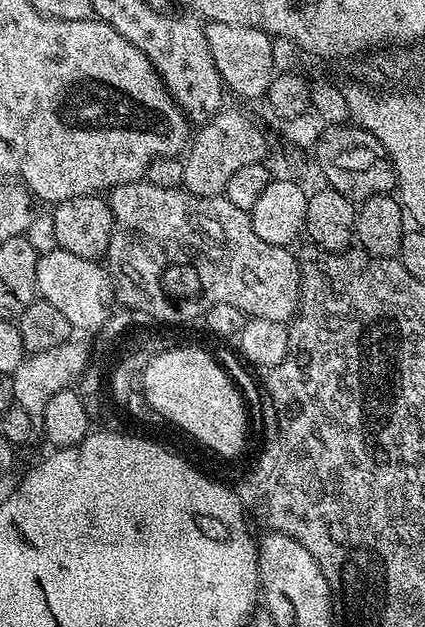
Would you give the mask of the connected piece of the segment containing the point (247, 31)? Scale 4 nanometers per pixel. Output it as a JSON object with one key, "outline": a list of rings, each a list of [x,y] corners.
{"outline":[[[205,23],[208,48],[212,48],[212,60],[220,72],[225,89],[242,98],[265,99],[268,88],[274,83],[275,39],[258,26],[233,26],[232,24]]]}

